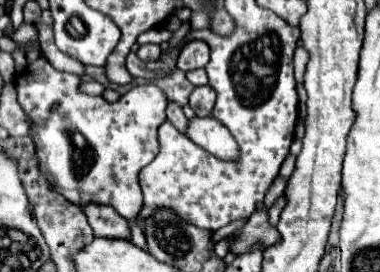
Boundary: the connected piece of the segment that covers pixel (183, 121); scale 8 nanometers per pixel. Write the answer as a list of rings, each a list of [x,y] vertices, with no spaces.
[[[170,102],[168,108],[166,108],[166,116],[168,116],[168,122],[170,122],[178,132],[186,134],[186,130],[188,130],[188,118],[184,116],[184,112],[182,112],[180,106],[174,106],[174,104]]]

